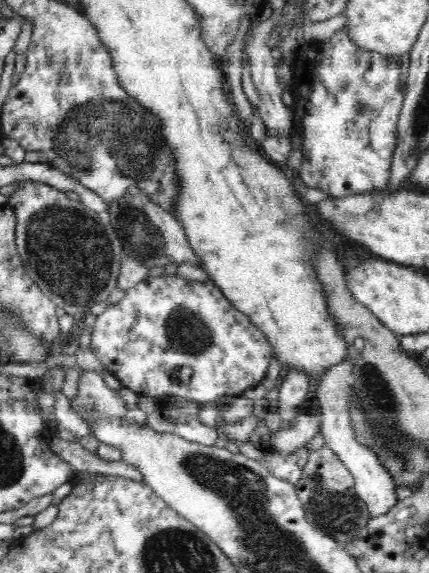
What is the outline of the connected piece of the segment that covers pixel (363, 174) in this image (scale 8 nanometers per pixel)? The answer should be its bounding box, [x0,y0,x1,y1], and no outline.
[289,27,410,198]

